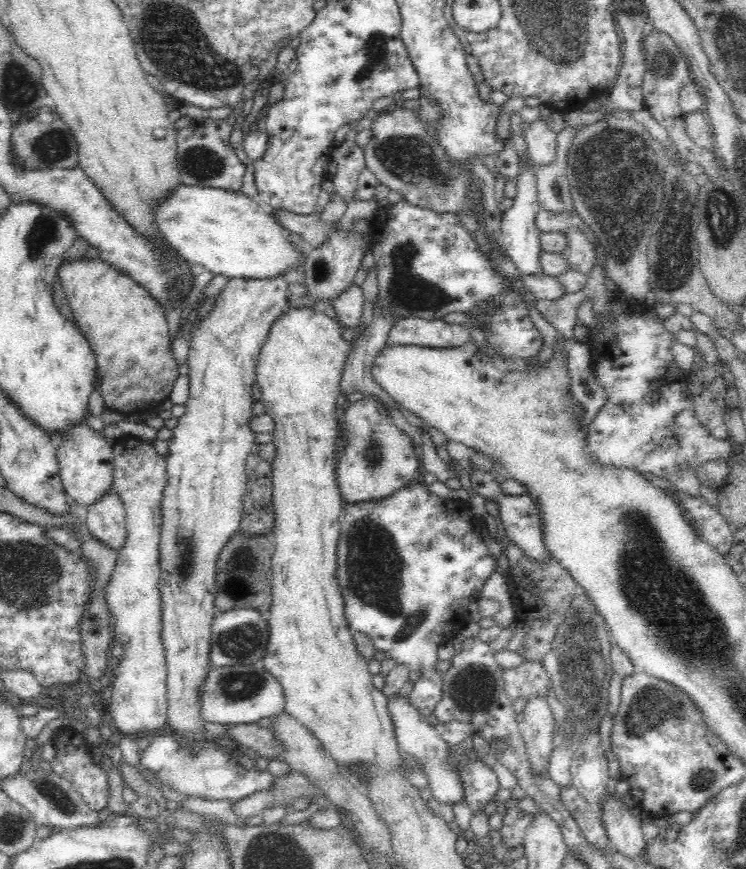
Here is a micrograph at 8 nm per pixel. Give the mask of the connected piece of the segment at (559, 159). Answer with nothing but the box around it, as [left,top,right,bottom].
[535,127,576,214]

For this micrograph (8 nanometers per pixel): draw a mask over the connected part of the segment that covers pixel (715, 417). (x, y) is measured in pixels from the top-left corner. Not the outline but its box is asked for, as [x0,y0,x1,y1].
[692,375,729,438]

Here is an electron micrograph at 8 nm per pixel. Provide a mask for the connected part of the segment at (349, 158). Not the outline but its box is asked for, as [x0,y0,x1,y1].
[331,141,365,205]

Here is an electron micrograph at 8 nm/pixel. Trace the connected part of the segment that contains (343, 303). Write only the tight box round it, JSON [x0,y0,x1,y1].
[334,284,364,334]

